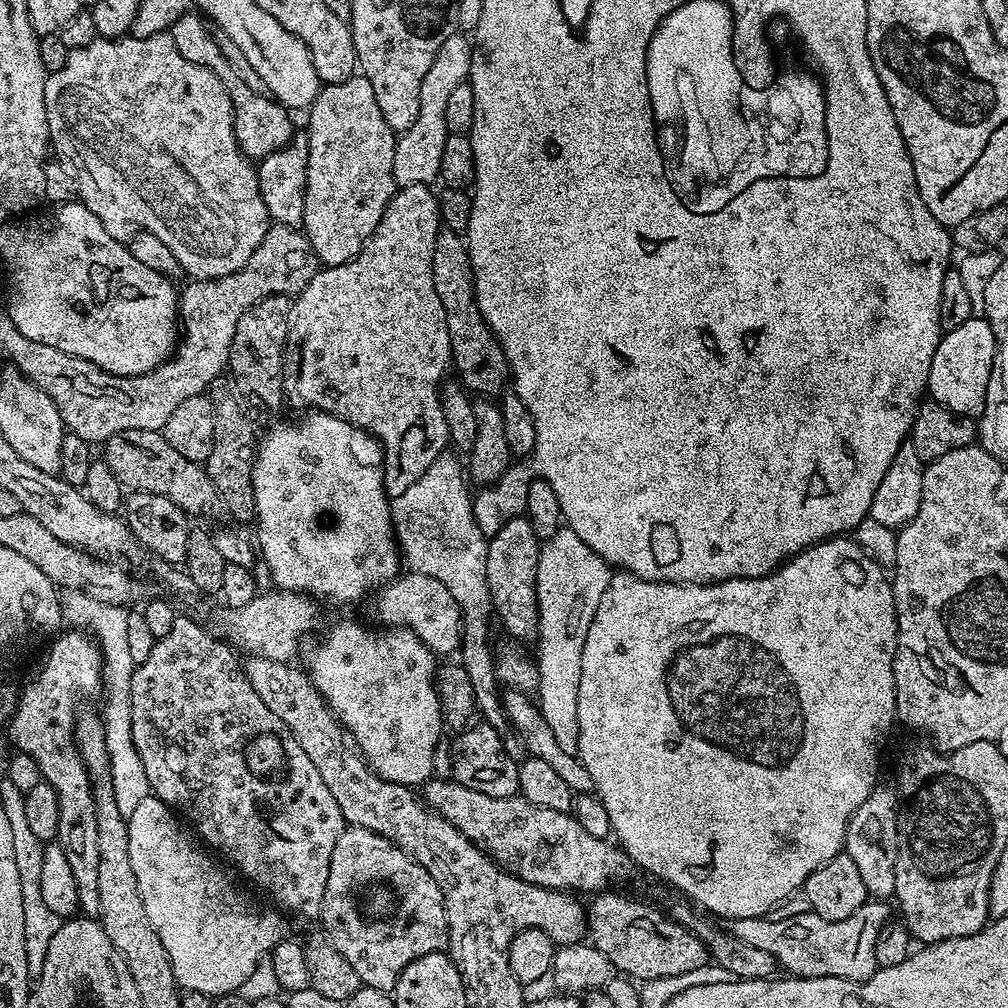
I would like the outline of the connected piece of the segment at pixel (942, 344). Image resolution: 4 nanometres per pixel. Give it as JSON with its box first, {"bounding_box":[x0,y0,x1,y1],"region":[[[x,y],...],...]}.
{"bounding_box":[927,318,996,418],"region":[[[973,318],[962,322],[962,326],[954,326],[954,330],[941,335],[934,350],[934,362],[930,362],[927,395],[960,416],[979,418],[984,414],[986,390],[995,361],[996,339],[987,319]]]}

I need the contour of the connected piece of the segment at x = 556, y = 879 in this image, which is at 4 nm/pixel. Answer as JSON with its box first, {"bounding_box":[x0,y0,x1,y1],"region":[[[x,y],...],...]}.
{"bounding_box":[422,778,636,894],"region":[[[433,778],[423,785],[422,798],[469,841],[532,885],[556,891],[598,894],[620,886],[616,884],[636,874],[633,860],[619,845],[591,836],[573,815],[534,805],[518,794],[493,798],[453,779]]]}

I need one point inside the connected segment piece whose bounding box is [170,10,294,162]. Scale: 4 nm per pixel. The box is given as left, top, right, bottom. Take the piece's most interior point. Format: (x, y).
(262, 126)

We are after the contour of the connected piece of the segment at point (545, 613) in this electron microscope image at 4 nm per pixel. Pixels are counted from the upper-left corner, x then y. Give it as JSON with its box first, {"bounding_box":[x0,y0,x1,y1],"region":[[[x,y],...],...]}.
{"bounding_box":[534,526,610,756],"region":[[[561,526],[552,537],[543,541],[540,546],[540,557],[536,567],[536,597],[538,598],[538,618],[540,630],[535,641],[534,659],[538,670],[538,686],[535,695],[542,718],[546,718],[546,726],[550,726],[558,746],[566,750],[566,754],[576,756],[578,753],[578,682],[582,682],[582,650],[586,646],[586,633],[590,630],[590,622],[594,622],[594,614],[598,610],[598,602],[602,602],[602,594],[608,585],[610,565],[574,530]]]}

